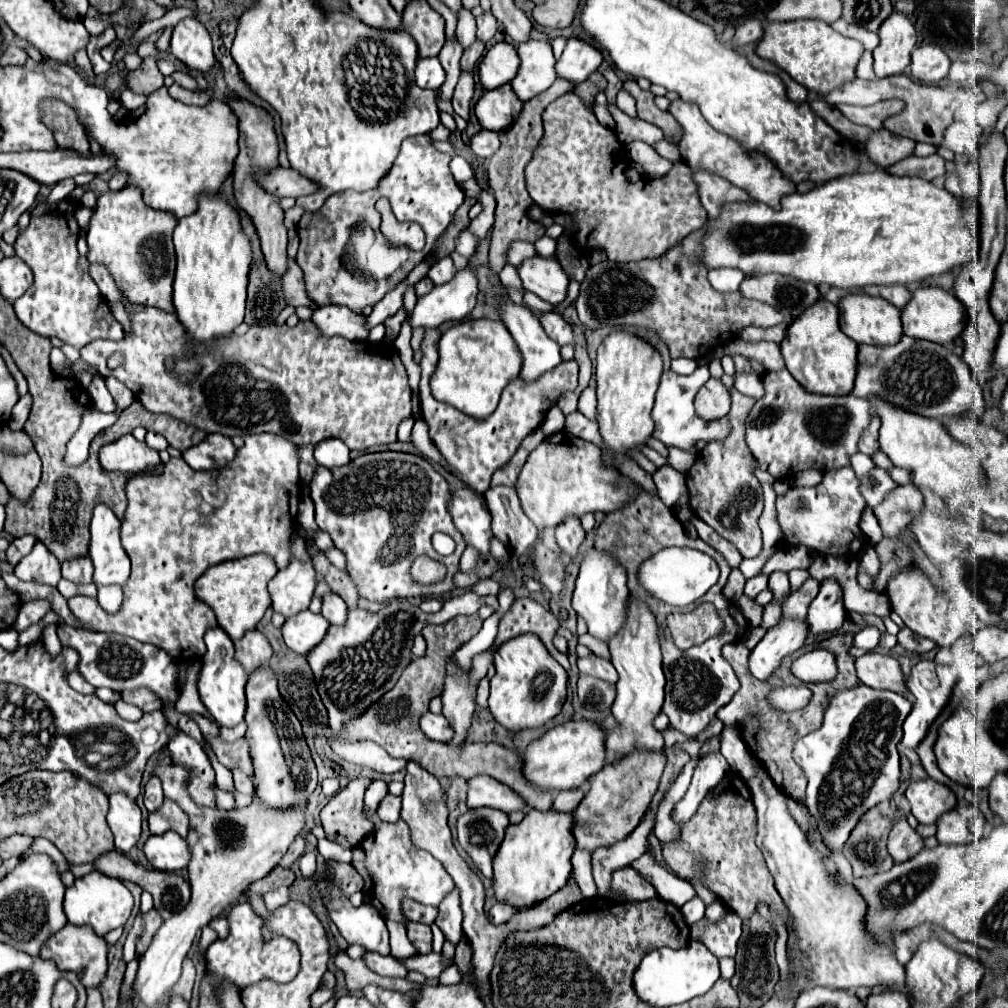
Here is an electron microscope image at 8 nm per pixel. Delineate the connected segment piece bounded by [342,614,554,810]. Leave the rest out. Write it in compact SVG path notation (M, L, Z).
M472 614L456 616L444 626L426 626L422 630L422 636L426 640L426 654L422 658L414 658L406 666L406 672L402 672L396 686L390 692L386 692L376 704L372 704L366 714L350 720L350 724L342 730L342 736L346 740L372 740L380 744L392 758L418 760L418 764L422 764L438 780L454 776L472 778L478 774L488 774L510 786L514 792L518 792L530 808L550 810L554 802L552 792L542 792L524 778L520 754L498 744L464 744L462 748L448 748L444 742L432 742L426 736L422 736L422 730L418 728L418 716L422 716L422 712L428 710L428 704L434 696L442 694L446 678L446 658L454 654L472 636L476 636L482 628L482 622L484 620L478 614Z

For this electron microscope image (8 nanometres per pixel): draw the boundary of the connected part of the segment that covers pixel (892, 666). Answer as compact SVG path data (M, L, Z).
M868 652L856 660L856 670L862 684L872 688L886 688L902 694L904 674L896 658L878 652Z

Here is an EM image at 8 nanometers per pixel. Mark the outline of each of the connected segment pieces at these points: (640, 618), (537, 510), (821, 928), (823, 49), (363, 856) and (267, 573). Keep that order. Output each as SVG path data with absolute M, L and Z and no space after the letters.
M634 596L628 598L626 622L622 630L610 638L608 650L612 656L612 664L620 674L620 680L616 684L618 694L612 704L612 714L620 722L620 726L614 732L610 732L606 738L608 754L610 756L618 752L632 754L636 748L662 750L664 740L660 730L652 726L652 720L662 708L666 680L662 672L662 656L658 646L658 624L650 606L646 606L642 600L634 600Z
M556 432L530 452L514 488L524 514L540 530L556 528L566 516L580 518L586 512L614 512L626 502L632 502L640 492L632 478L604 466L598 446L568 432Z
M758 764L756 774L748 780L756 808L756 846L762 850L766 864L776 880L776 888L794 916L794 942L806 950L814 966L812 986L830 986L854 990L858 986L894 986L904 992L904 966L898 964L892 944L880 944L864 928L866 904L854 886L830 880L822 858L808 844L806 834L792 818L784 794L774 786L770 774Z
M820 20L772 22L756 48L758 56L776 62L798 84L802 84L810 92L816 92L818 96L826 96L846 82L852 82L856 78L856 64L862 52L862 44L834 32L830 26L826 26L826 22Z
M398 820L394 824L378 822L376 830L356 846L352 866L364 878L364 902L374 904L380 916L402 924L408 922L400 912L402 898L410 898L428 906L438 906L438 902L454 886L444 866L434 856L430 856L430 852L422 852L412 844L410 830L406 828L404 820Z
M252 554L246 558L220 562L216 566L210 566L196 580L194 592L202 602L206 602L214 610L214 614L218 618L218 626L232 640L238 640L244 636L244 632L254 630L256 624L262 620L264 612L270 608L270 594L268 594L266 586L276 572L278 570L274 566L274 560L270 560L270 556Z

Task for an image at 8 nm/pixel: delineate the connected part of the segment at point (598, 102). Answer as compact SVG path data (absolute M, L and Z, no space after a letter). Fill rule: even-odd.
M600 92L598 96L595 98L595 106L593 108L593 111L598 118L598 121L607 127L610 127L611 129L616 128L616 122L612 118L612 115L610 114L607 106L607 98L604 92Z

